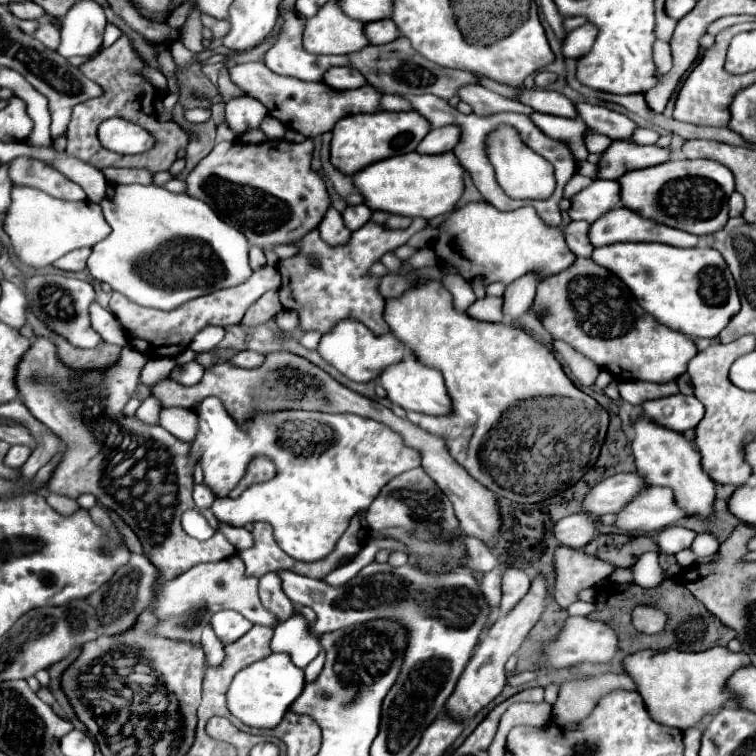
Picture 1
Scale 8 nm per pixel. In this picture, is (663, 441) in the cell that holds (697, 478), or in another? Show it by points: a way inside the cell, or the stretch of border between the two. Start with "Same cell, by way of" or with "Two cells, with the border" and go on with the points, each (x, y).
Same cell, by way of (685, 451)

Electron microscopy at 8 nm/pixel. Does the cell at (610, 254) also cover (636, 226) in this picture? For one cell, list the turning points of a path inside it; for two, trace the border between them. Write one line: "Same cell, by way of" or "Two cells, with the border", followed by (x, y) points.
Two cells, with the border (594, 248), (620, 242), (657, 242), (680, 248), (691, 248), (701, 244)

